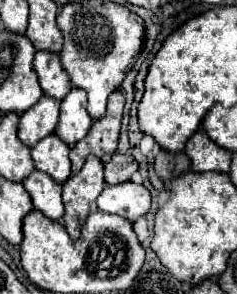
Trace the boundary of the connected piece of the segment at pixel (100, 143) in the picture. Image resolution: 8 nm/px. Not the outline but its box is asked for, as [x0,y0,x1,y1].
[69,91,125,173]

